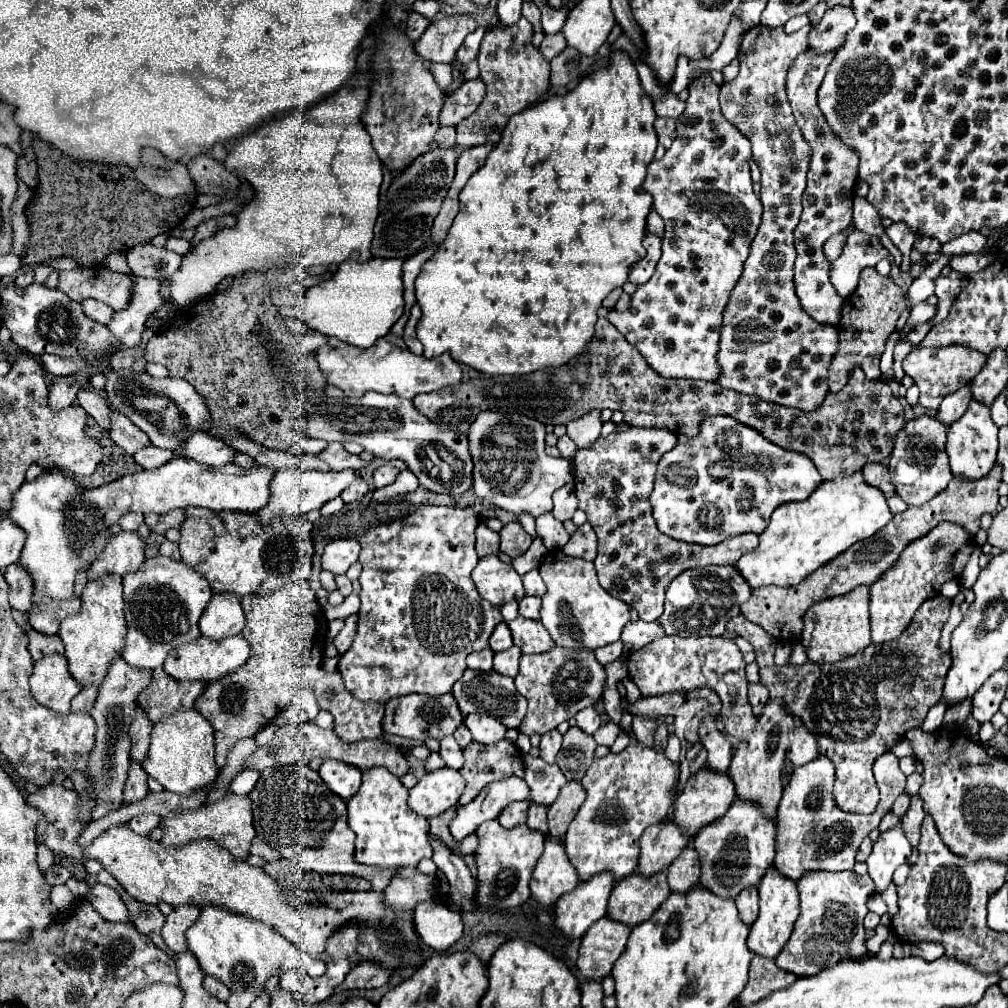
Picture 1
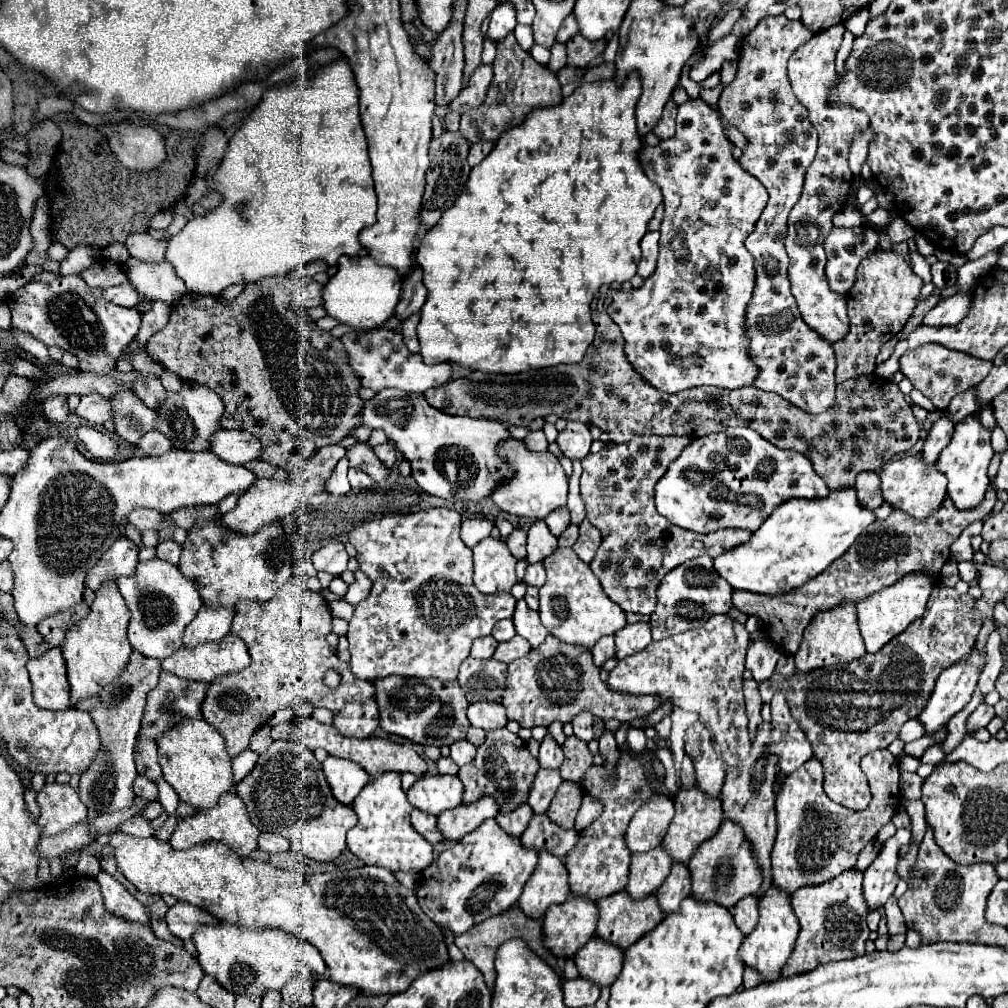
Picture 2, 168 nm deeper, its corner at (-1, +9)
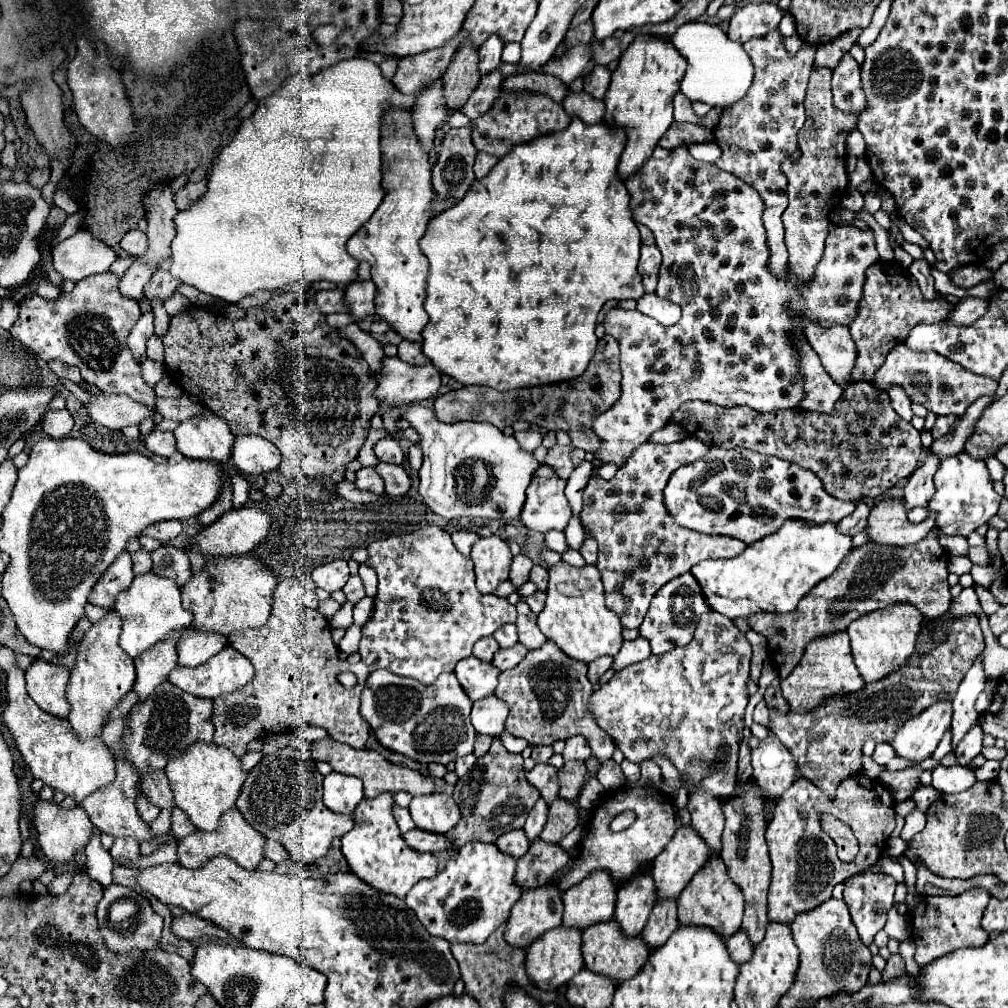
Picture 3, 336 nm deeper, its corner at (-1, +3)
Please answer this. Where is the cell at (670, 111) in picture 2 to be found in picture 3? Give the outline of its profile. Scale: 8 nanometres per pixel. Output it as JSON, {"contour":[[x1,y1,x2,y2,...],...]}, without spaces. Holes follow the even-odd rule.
{"contour":[[671,123,667,133,661,137,659,145,663,149,673,149,675,145,681,143,703,143,703,141,713,141,713,131,701,125,693,123]]}

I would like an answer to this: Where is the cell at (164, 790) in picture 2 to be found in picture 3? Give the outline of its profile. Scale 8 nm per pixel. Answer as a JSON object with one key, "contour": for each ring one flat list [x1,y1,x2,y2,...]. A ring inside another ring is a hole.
{"contour":[[161,809,159,817,155,821,151,821,149,827,151,827,151,833,159,833,159,835,167,833,171,827,171,809]]}

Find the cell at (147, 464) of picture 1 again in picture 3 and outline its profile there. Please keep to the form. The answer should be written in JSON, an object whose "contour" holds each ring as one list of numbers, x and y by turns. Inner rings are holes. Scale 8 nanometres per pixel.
{"contour":[[153,431,143,441,151,453,161,455,161,457,171,457,177,451,175,449,175,437,171,431]]}

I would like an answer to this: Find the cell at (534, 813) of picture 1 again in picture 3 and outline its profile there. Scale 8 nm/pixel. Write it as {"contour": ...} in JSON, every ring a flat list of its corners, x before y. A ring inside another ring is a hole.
{"contour":[[543,839,531,841,529,851,517,859,515,881,523,889,545,885,559,871,563,871,569,865,569,861,571,861,571,857,561,845,547,843]]}

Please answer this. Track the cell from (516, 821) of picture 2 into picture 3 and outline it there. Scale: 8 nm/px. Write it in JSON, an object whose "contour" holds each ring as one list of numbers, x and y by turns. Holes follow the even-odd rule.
{"contour":[[513,829,513,831,507,831,503,833,503,837,499,837,495,841,495,845,507,853,507,855,513,855,515,859,525,855,527,849,529,849,529,841,527,841,527,835,523,833,523,829]]}

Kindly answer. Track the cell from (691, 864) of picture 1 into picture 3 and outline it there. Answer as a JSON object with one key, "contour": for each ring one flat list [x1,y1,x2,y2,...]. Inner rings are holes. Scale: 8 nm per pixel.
{"contour":[[657,899,641,937,649,943,649,947,653,951,653,949,661,947,677,927,679,927,677,901,675,899]]}

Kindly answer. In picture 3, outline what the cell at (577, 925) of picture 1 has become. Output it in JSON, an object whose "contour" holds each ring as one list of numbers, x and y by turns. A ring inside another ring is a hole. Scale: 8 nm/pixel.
{"contour":[[559,925,543,933,543,937,535,939,529,945,527,959,525,959,525,969,527,969,529,979,541,989,559,989,561,985,569,983,571,977,577,975,579,969,583,967,583,953,581,953,583,939,581,937,583,937,583,929,565,929,563,925]]}

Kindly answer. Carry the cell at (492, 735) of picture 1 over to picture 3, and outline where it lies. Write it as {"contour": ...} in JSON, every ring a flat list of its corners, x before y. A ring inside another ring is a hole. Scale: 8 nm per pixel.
{"contour":[[491,695,491,697,485,697,485,699,473,703,471,723,477,733,497,737,503,733,507,715,509,715,509,707,495,695]]}

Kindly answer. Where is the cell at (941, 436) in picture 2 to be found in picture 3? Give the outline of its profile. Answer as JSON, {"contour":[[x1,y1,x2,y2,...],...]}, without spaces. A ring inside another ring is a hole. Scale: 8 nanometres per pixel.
{"contour":[[929,449,925,461,919,465,919,469,915,469,915,473,909,477,909,483,905,485,905,501,909,509,917,505,927,507,927,501,931,501,935,493,933,485,935,469,939,469,939,457,935,457]]}

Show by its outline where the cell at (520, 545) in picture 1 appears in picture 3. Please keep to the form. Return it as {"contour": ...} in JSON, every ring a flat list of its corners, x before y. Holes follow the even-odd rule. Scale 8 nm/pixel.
{"contour":[[519,553,513,557,513,563,511,563,511,575,509,579,513,581,515,587,519,587,521,583,525,583,529,579,529,571,533,567,533,561,525,555,525,553]]}

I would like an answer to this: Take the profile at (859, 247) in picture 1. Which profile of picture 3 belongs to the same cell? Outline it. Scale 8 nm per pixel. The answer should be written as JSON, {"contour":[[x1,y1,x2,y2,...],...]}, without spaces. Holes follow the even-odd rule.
{"contour":[[689,143,687,145,679,145,675,149,669,151,669,155,665,159,647,159,643,163,643,167,633,173,627,181,625,181,627,191,631,193,631,199,635,203,635,221,647,225,653,235,655,235,655,245,659,247,661,255,663,255,663,263,661,263,661,271,659,271,659,283,657,283,657,295,669,299,671,303,677,303,683,309,681,321,677,325,665,327,661,323,657,323,655,319,651,319,649,315,643,315,641,311,633,309,633,311,625,311,619,307,613,307,611,311,607,311,605,315,605,331,607,335,615,337,619,341,619,349,621,349,621,397,619,401,605,413,601,413,599,417,595,417,593,421,593,431,605,441,603,447,599,451,595,451,595,457,601,459,603,463,615,463,615,465,623,465,627,461,627,457,631,455,631,451,643,443,647,443,649,435,659,431,663,425,667,425,667,421,671,419,671,413,679,409,681,403,689,401,689,399,699,399,699,401,707,401,707,403,719,403,721,407,735,407,735,405,747,405,759,413,765,411,775,411,775,409,793,409,799,405,799,401,803,399,803,379,797,373,797,357,795,357,795,349,791,339,787,337,787,333,791,331,791,323,787,321,789,313,799,315,801,319,809,317,809,319,817,319,821,325,831,327,835,323,839,325,849,325,857,313,857,303,861,299,861,291,863,291,863,283,865,283,865,269,873,263,879,261,879,253,875,247,875,239,871,231,861,231,853,225,847,227,837,227,831,225,831,233,825,241,825,257,821,259,821,263,815,269,815,277,811,281,809,287,801,287,801,285,793,285,793,275,787,271,789,281,783,281,779,277,775,277,769,269,767,269,767,245,765,245,765,229,761,223,761,213,763,213,763,201,759,197,759,193,755,193,755,189,751,189,751,185,739,181,735,175,721,171,717,165,713,163,705,163,705,161,697,161,691,157,689,153]]}

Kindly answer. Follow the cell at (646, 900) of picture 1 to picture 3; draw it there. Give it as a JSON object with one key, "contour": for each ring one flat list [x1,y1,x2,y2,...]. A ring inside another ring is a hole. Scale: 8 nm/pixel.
{"contour":[[615,919,601,921,599,925,593,925,591,929,583,931,585,967,613,977,615,983,621,983,629,977,633,977,643,967,647,957,649,957,649,945,643,941,643,937,641,935,635,935,635,937,625,935,623,929,619,929,619,923]]}

